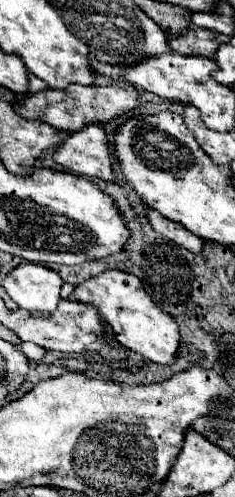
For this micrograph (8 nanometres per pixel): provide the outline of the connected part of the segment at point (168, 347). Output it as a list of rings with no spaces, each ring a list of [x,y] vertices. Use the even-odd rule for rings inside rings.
[[[107,268],[105,272],[99,272],[91,280],[77,284],[75,290],[69,294],[69,300],[93,304],[99,310],[99,314],[105,316],[103,320],[113,330],[113,336],[121,346],[141,354],[151,362],[159,362],[159,364],[173,362],[173,356],[179,346],[177,324],[171,320],[171,316],[165,316],[165,312],[155,306],[155,302],[147,296],[137,276]]]

